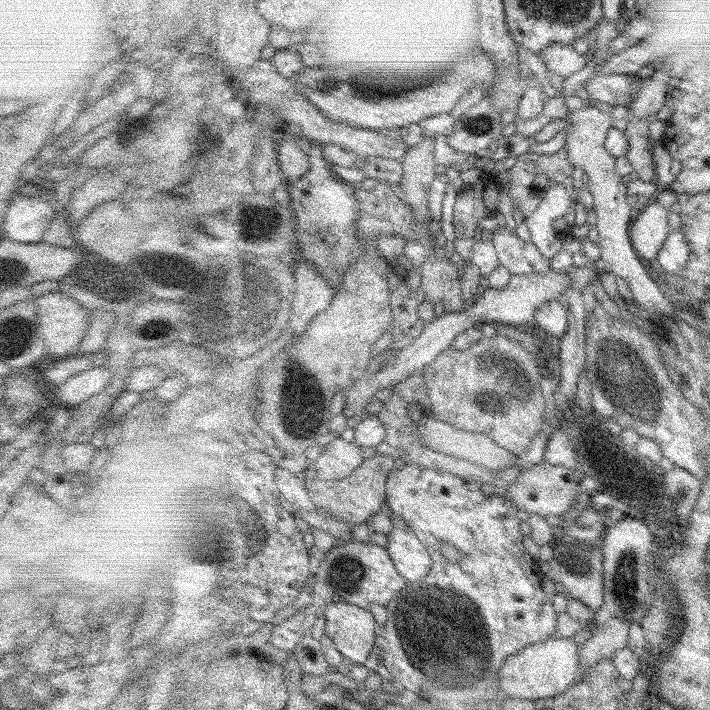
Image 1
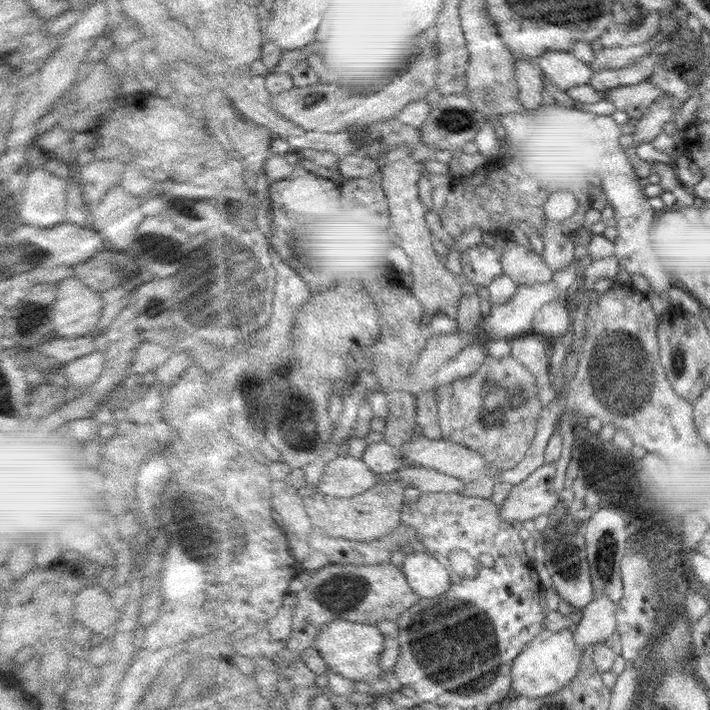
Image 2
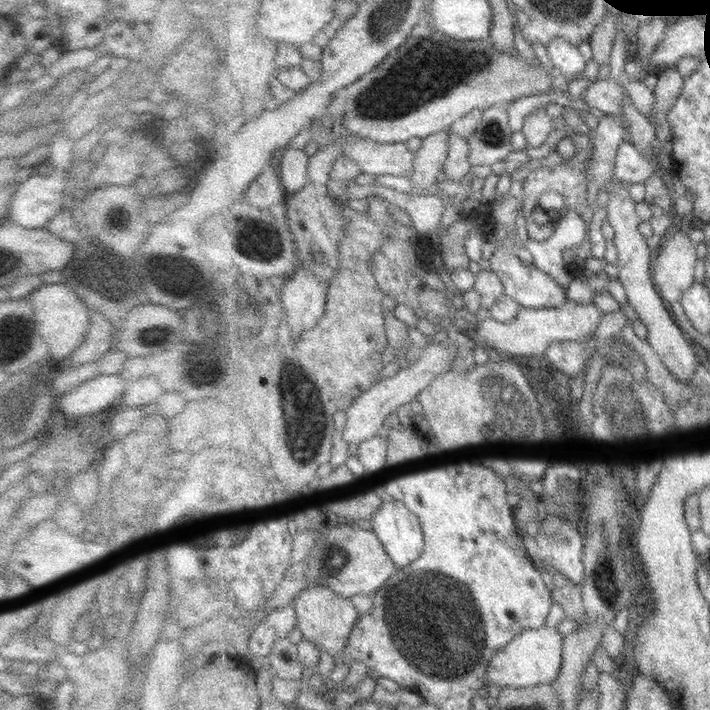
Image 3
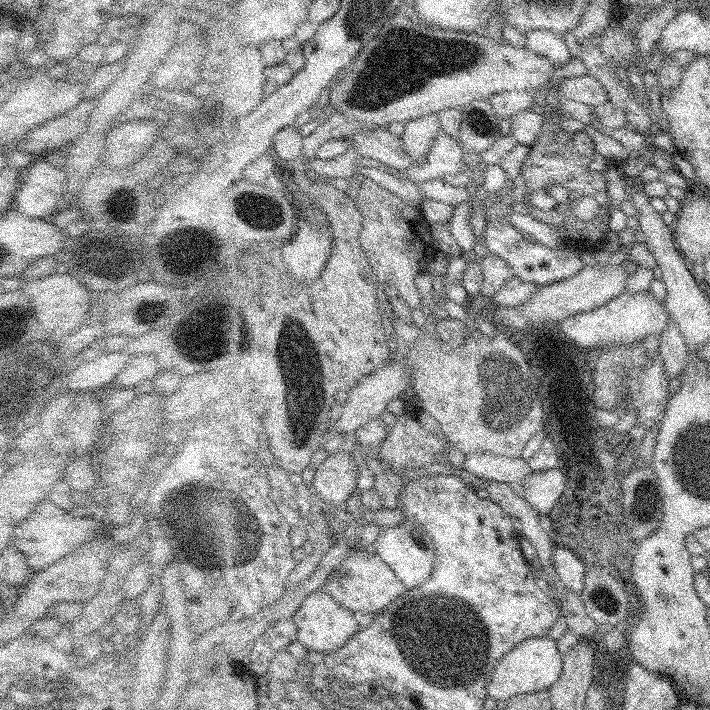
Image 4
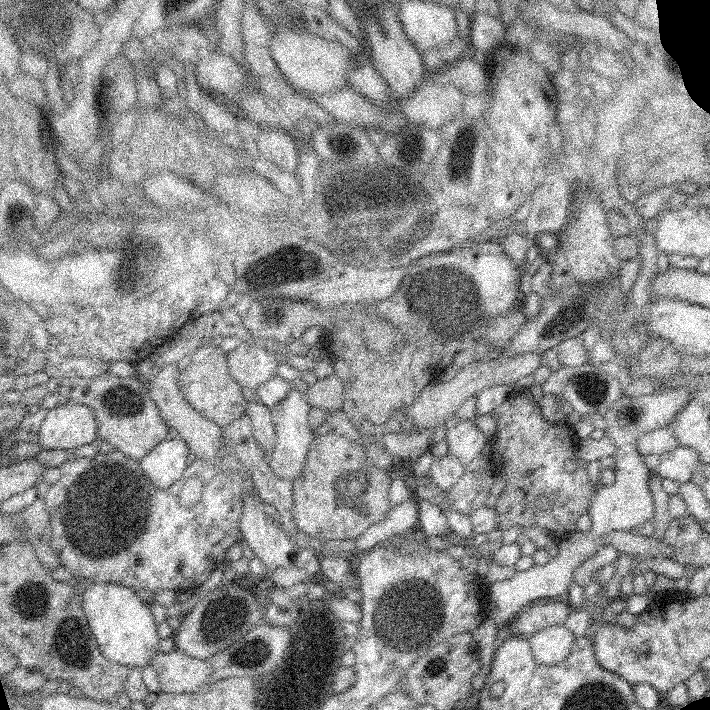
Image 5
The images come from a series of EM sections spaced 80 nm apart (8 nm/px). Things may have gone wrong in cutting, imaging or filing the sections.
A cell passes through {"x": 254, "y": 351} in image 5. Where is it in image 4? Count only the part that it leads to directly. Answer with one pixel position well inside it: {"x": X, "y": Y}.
{"x": 336, "y": 480}

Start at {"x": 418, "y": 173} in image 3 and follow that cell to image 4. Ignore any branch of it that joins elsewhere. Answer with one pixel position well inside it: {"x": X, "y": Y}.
{"x": 419, "y": 135}

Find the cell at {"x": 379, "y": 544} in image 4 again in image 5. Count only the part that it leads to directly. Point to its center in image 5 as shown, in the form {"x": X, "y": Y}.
{"x": 166, "y": 465}

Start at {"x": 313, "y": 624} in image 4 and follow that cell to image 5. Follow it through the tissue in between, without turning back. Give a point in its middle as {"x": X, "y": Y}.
{"x": 70, "y": 426}

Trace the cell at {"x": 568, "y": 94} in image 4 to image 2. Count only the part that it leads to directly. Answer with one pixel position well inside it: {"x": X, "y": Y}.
{"x": 634, "y": 101}

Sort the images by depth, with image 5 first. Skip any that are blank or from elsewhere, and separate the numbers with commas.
5, 2, 1, 3, 4

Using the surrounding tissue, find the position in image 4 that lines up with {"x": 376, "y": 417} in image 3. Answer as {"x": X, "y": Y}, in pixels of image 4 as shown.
{"x": 376, "y": 401}

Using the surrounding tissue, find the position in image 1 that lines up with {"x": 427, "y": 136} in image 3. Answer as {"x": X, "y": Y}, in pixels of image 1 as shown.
{"x": 423, "y": 124}

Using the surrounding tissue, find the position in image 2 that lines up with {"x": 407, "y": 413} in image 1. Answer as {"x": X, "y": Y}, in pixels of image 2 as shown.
{"x": 418, "y": 438}

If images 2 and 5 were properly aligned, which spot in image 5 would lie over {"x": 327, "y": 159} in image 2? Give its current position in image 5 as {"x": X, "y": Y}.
{"x": 539, "y": 288}

